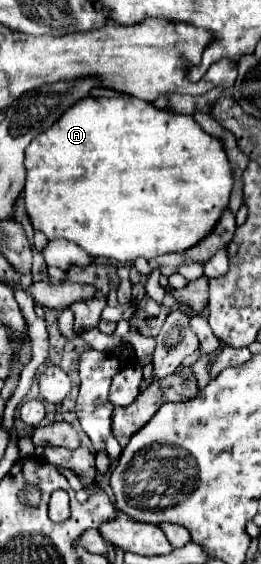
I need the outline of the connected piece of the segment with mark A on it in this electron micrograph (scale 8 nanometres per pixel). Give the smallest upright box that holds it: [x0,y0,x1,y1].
[22,98,232,262]

